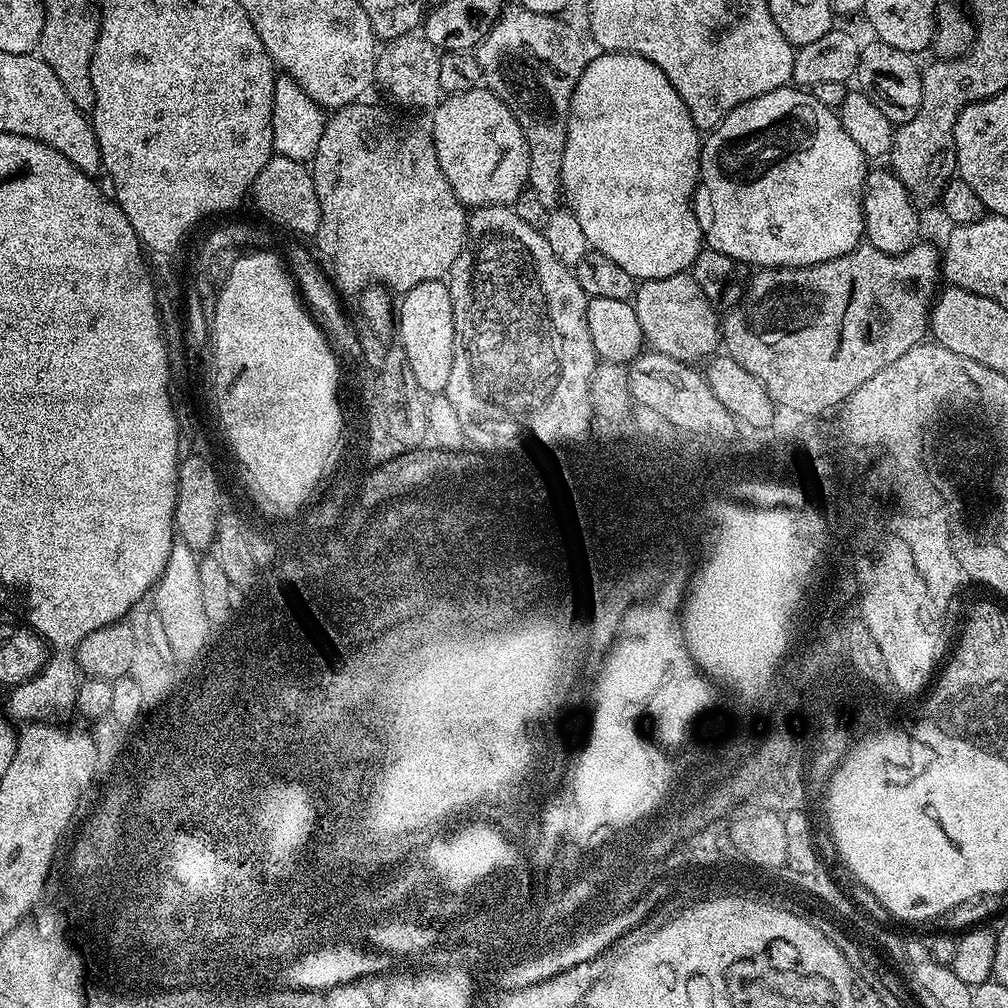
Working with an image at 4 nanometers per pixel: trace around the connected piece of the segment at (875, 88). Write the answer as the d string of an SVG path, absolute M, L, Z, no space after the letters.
M873 39L872 44L865 43L860 49L860 61L856 67L854 77L859 91L865 92L874 102L874 106L878 106L878 110L882 110L882 114L886 114L886 118L890 118L893 126L899 126L910 122L910 118L914 118L914 114L918 114L918 110L922 106L922 68L916 65L911 55L902 50L894 50L894 46L884 44L882 41Z

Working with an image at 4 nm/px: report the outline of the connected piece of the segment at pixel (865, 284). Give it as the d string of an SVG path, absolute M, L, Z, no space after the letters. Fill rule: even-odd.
M864 242L859 248L850 250L850 254L842 254L842 258L830 258L830 262L818 262L814 266L802 266L801 268L759 269L755 273L756 277L749 282L744 297L728 313L723 313L722 344L727 355L732 356L734 362L738 362L738 366L742 366L742 370L754 374L754 378L758 378L758 382L762 382L773 405L790 406L791 409L798 410L811 418L819 418L818 416L830 411L831 408L839 409L844 401L850 398L850 394L854 394L854 390L858 390L858 386L862 386L862 382L866 382L866 378L874 378L874 374L878 374L878 370L882 370L882 366L890 366L890 362L902 358L902 354L906 354L906 350L910 350L915 344L919 344L925 339L930 328L930 309L933 297L937 295L938 285L942 280L942 252L937 245L935 248L932 244L924 243L917 242L910 250L891 256L878 250L872 244Z

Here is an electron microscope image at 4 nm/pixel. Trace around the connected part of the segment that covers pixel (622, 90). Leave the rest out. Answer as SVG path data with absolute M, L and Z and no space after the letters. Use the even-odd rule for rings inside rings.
M601 51L596 55L600 56L594 57L593 60L591 57L585 63L582 78L578 78L570 102L566 146L562 154L563 199L574 218L582 226L582 231L588 239L589 249L594 252L601 252L606 258L626 270L627 274L634 276L637 281L662 280L670 278L671 275L687 273L702 247L702 233L698 226L696 209L693 204L696 185L700 178L701 129L694 126L694 122L690 118L690 110L686 110L682 98L678 98L678 90L674 90L674 86L670 86L670 78L666 78L666 74L662 74L662 70L658 70L658 66L654 66L654 62L629 52Z

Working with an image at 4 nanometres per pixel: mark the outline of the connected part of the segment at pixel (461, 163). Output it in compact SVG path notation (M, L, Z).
M483 86L466 90L466 96L456 97L440 108L436 118L436 140L438 157L442 169L451 176L450 186L460 203L469 209L483 208L486 204L512 206L516 199L528 188L528 147L518 126L518 118L491 92Z

